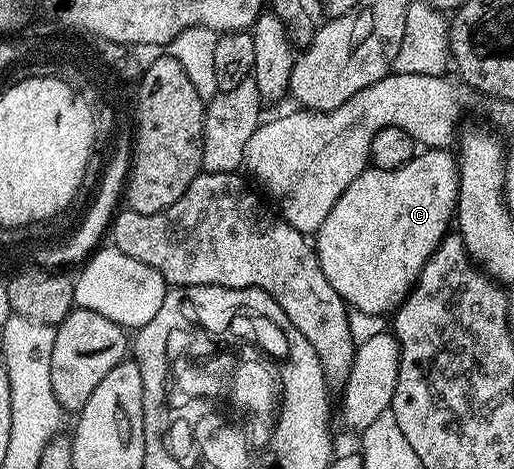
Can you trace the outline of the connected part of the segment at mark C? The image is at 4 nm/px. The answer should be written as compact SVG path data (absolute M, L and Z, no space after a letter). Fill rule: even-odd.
M423 149L395 170L363 170L344 188L340 200L332 204L332 212L328 212L316 235L318 263L324 276L328 276L328 284L340 292L347 307L360 313L389 315L409 296L424 264L428 264L432 252L451 233L457 209L458 160L453 149Z

